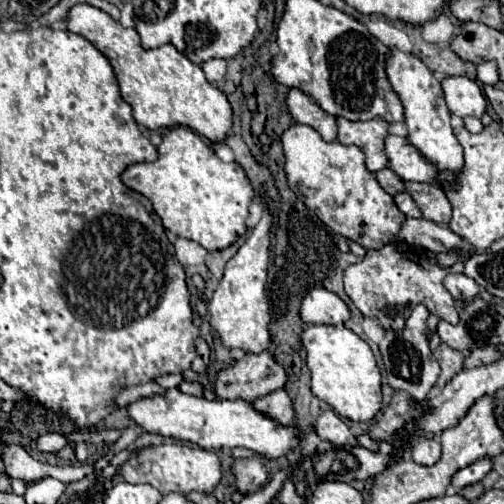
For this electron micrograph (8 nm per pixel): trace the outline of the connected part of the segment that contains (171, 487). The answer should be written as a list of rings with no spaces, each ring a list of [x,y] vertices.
[[[151,445],[135,451],[123,465],[121,477],[129,483],[149,483],[159,489],[163,495],[167,493],[213,493],[221,479],[221,467],[215,453],[205,451],[197,445]]]

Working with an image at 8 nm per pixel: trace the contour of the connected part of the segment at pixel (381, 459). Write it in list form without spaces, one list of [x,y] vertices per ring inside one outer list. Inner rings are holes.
[[[379,441],[379,449],[377,451],[365,449],[361,445],[349,447],[347,453],[351,453],[355,457],[355,461],[357,461],[355,479],[369,479],[369,477],[381,473],[393,461],[397,451],[399,451],[399,447],[389,443],[389,441]]]

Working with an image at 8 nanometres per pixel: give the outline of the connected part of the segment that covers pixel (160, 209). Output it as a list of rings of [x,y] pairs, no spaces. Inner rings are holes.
[[[175,127],[163,135],[161,145],[157,147],[159,157],[153,163],[135,163],[129,165],[121,173],[123,185],[129,189],[145,195],[153,211],[159,215],[163,227],[183,239],[195,241],[207,251],[221,251],[233,245],[241,235],[245,235],[245,219],[249,215],[249,205],[253,201],[253,189],[243,173],[243,169],[237,163],[221,163],[221,159],[215,155],[215,151],[189,127]]]

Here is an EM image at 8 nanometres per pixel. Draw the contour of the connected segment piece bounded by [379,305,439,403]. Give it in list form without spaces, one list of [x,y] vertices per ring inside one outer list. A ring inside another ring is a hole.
[[[423,305],[415,307],[411,317],[407,319],[407,329],[403,329],[403,333],[385,333],[385,339],[379,343],[387,383],[395,391],[405,391],[413,403],[425,401],[427,393],[431,391],[431,387],[439,377],[439,363],[429,351],[429,343],[425,337],[427,317],[429,317],[429,311]]]

